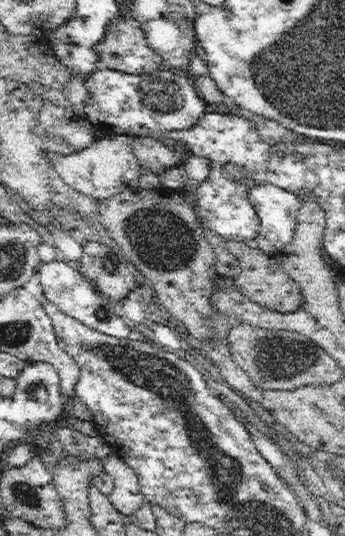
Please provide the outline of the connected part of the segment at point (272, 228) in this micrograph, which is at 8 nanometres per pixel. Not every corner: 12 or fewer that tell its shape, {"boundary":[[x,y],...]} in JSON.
{"boundary":[[253,184],[249,201],[259,220],[255,237],[267,253],[295,235],[296,193]]}

